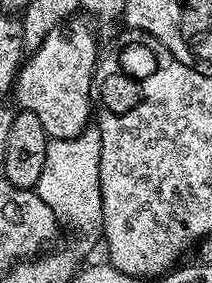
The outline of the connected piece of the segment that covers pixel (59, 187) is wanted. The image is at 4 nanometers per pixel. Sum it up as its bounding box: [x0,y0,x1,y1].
[38,125,103,235]

